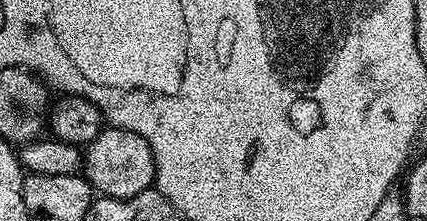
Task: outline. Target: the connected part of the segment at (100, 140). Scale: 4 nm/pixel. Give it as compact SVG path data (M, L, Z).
M112 126L101 130L100 135L88 143L82 154L82 174L97 195L130 199L155 183L156 165L150 146L142 136Z

